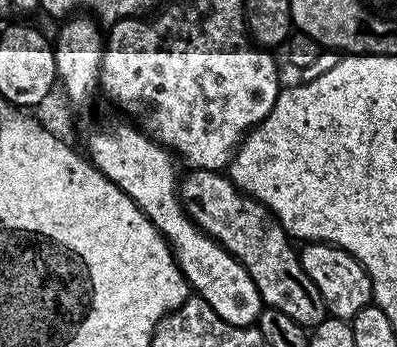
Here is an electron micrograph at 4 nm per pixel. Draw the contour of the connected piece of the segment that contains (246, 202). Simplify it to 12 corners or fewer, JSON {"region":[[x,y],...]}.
{"region":[[192,168],[179,201],[308,330],[327,307],[292,237],[230,175]]}

